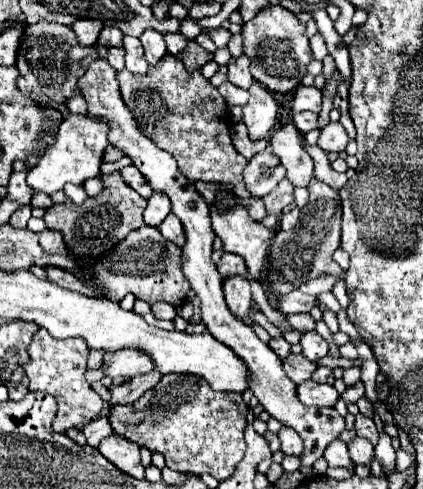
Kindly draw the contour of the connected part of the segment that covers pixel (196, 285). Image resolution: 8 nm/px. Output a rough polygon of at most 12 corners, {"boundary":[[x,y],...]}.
{"boundary":[[106,58],[78,88],[110,144],[134,160],[182,220],[182,270],[208,332],[252,374],[252,326],[224,302],[208,204],[128,112]]}

